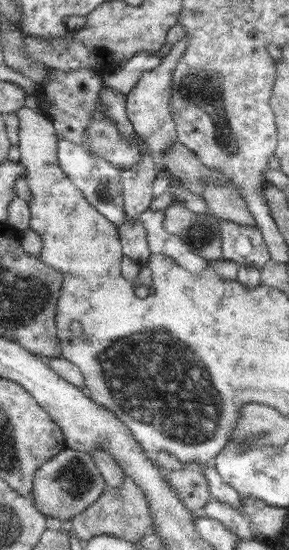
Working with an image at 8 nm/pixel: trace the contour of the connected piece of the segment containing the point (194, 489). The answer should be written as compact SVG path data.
M147 455L147 457L151 457L159 473L165 477L168 487L174 492L178 501L187 507L187 511L191 511L191 514L201 511L203 507L214 501L213 495L209 492L207 478L203 474L204 465L184 465L182 469L174 471L157 465L153 456Z

